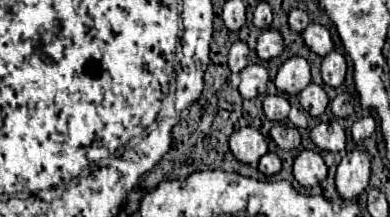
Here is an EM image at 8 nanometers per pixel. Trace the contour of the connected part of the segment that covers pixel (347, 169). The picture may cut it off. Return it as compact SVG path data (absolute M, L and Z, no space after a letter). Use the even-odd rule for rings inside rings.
M365 149L349 151L337 165L335 185L343 199L357 197L367 185L371 175L371 159Z

